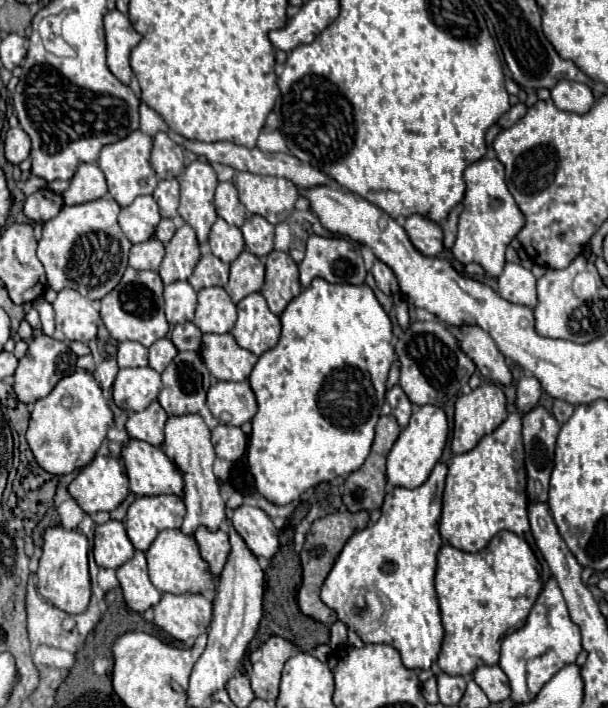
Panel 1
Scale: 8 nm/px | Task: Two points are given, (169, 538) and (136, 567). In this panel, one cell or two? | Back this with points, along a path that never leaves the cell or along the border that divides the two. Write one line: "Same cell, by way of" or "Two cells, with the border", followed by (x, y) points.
Two cells, with the border (145, 552), (150, 581), (152, 582), (152, 585), (154, 585), (154, 587), (156, 587), (156, 589), (160, 591), (161, 594)

